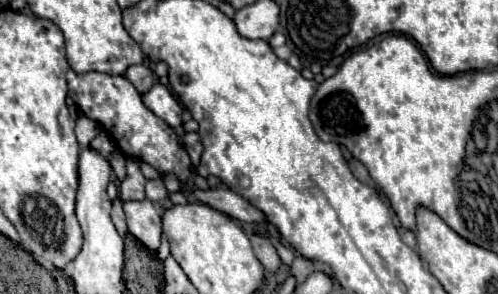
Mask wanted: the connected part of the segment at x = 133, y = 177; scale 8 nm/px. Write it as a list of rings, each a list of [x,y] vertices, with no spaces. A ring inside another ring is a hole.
[[[127,159],[127,177],[119,185],[119,197],[121,201],[141,201],[145,199],[145,183],[147,179],[143,177],[139,169],[139,159]]]

